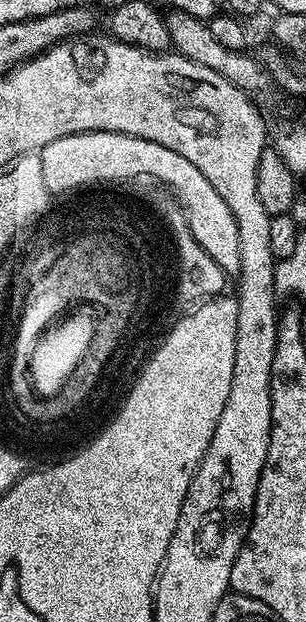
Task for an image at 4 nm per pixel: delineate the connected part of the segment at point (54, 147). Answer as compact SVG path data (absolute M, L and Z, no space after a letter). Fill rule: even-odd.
M73 133L67 137L56 139L49 147L42 149L42 162L44 163L44 180L48 182L50 192L60 194L67 186L78 185L79 182L91 181L97 177L124 177L127 179L144 178L147 181L158 183L168 182L174 185L181 194L181 201L186 202L190 215L189 227L196 243L200 245L219 264L227 275L237 275L240 267L240 235L234 222L232 211L226 209L224 199L216 195L216 187L188 163L184 155L170 151L166 147L142 140L139 137L124 136L122 133Z

